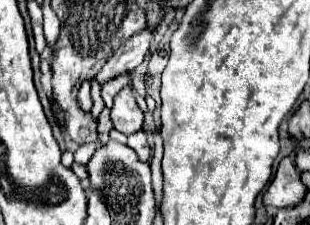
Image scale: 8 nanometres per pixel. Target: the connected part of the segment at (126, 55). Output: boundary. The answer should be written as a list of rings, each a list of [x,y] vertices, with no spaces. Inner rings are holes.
[[[146,27],[146,31],[142,31],[140,35],[134,35],[132,39],[128,39],[128,43],[124,43],[124,47],[120,47],[118,51],[114,51],[114,55],[106,61],[106,65],[96,75],[96,81],[100,85],[104,85],[104,83],[108,83],[110,79],[114,79],[114,77],[118,77],[122,73],[134,71],[144,61],[146,53],[150,49],[152,37],[154,35]]]

